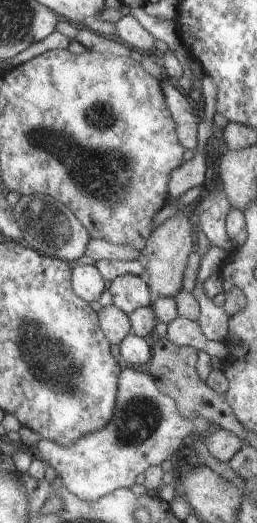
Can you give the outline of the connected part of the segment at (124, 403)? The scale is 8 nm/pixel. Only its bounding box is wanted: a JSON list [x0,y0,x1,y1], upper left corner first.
[35,368,217,502]

